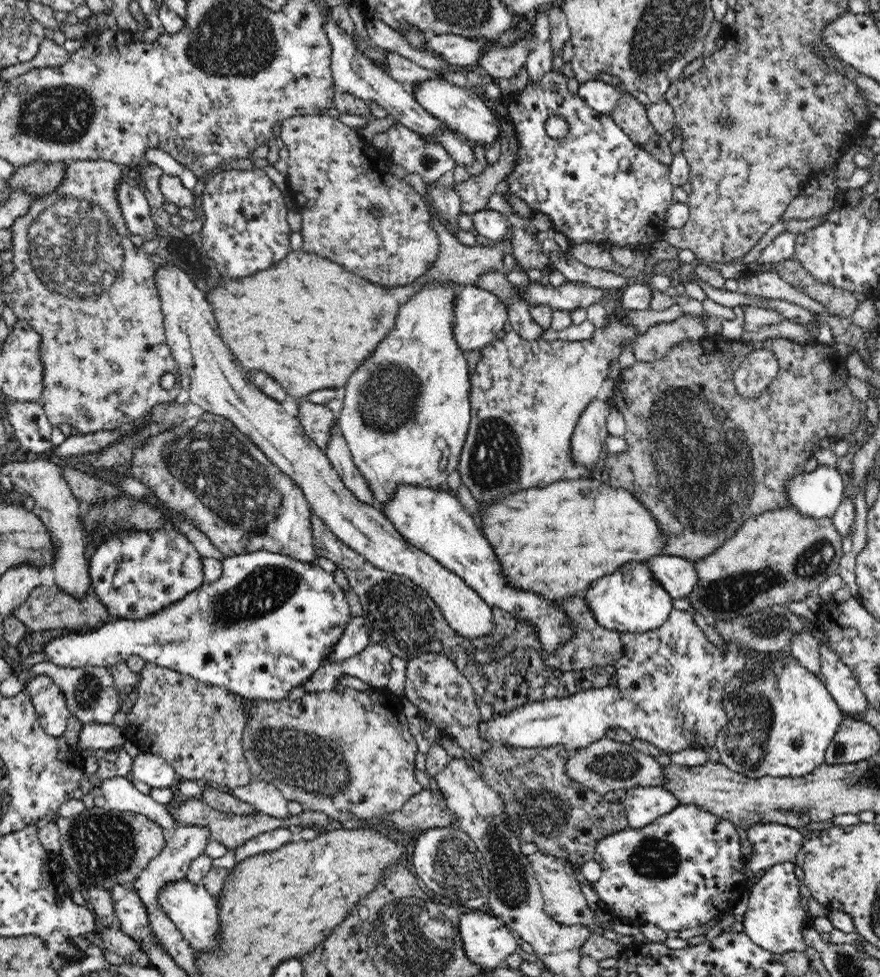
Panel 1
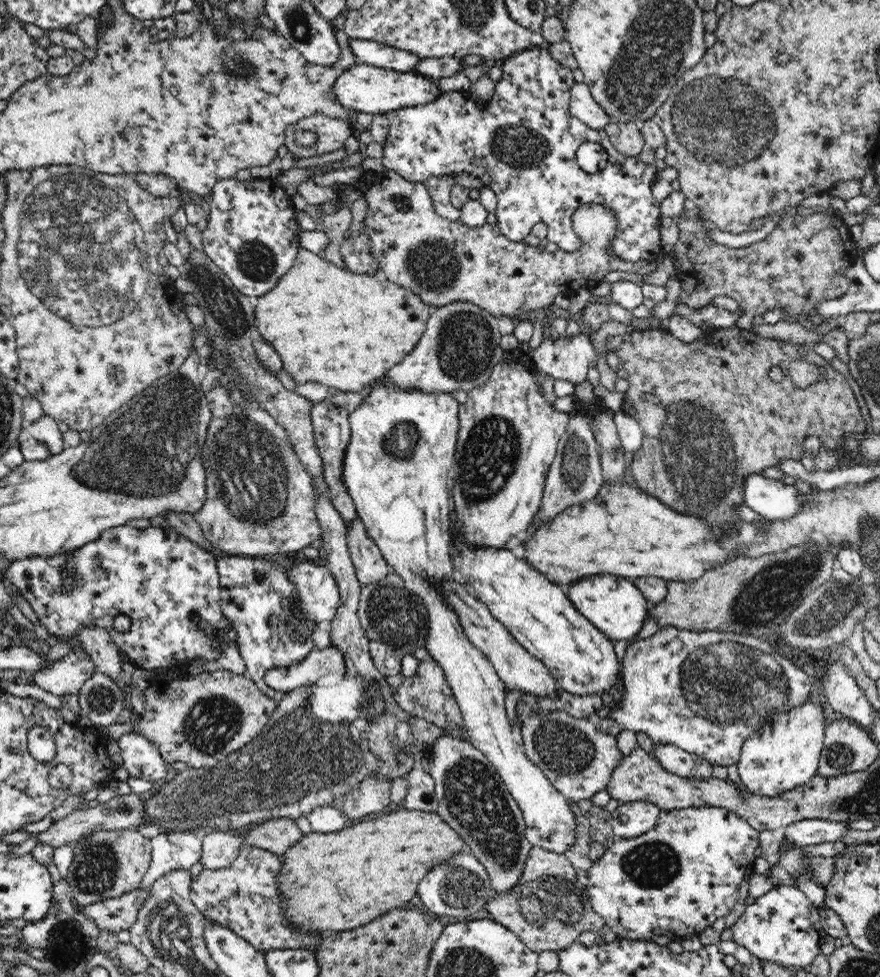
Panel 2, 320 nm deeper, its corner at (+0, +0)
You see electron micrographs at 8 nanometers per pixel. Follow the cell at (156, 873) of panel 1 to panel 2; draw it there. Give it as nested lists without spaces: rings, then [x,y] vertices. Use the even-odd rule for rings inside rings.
[[[138,888],[115,899],[104,899],[86,905],[80,909],[80,913],[90,918],[100,931],[106,930],[117,934],[122,930],[129,930],[136,920],[138,910],[142,908],[142,902],[147,898],[148,891]]]

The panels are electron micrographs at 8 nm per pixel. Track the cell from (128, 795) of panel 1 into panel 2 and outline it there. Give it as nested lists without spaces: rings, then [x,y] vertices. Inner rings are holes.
[[[172,831],[151,838],[151,862],[139,888],[148,891],[157,878],[175,870],[188,870],[196,864],[202,850],[200,836],[191,831]]]

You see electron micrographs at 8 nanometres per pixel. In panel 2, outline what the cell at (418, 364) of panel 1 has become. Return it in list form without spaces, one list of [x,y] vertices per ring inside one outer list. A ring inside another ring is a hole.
[[[376,385],[363,400],[363,403],[356,410],[349,413],[351,434],[347,446],[344,448],[344,456],[342,456],[342,470],[340,470],[342,471],[342,485],[346,487],[346,493],[352,498],[357,517],[362,522],[365,532],[376,544],[376,547],[380,550],[380,553],[384,556],[388,565],[392,567],[392,574],[396,574],[404,582],[405,588],[411,592],[411,594],[416,594],[416,596],[422,599],[424,621],[428,623],[424,650],[428,652],[428,655],[430,655],[435,662],[438,662],[440,667],[442,667],[442,672],[444,673],[446,682],[450,685],[452,694],[460,707],[460,712],[462,713],[462,725],[460,729],[457,730],[458,733],[461,734],[463,732],[462,737],[469,740],[474,747],[484,753],[492,765],[494,765],[498,774],[500,774],[501,779],[504,781],[505,786],[510,792],[510,795],[514,798],[516,803],[518,803],[518,807],[520,807],[520,811],[522,811],[522,816],[526,823],[525,835],[528,842],[533,844],[534,847],[541,847],[550,852],[564,855],[568,849],[571,849],[577,843],[577,820],[571,807],[572,801],[562,795],[560,791],[556,790],[554,785],[548,780],[548,777],[538,768],[538,766],[536,766],[536,764],[534,764],[534,762],[532,762],[532,760],[528,758],[528,755],[525,753],[523,742],[520,737],[514,734],[511,720],[509,719],[508,713],[506,713],[504,702],[506,694],[505,684],[500,680],[500,677],[497,675],[497,672],[490,661],[488,661],[488,658],[479,649],[476,649],[476,646],[472,645],[470,639],[467,638],[467,634],[464,632],[458,615],[454,612],[454,609],[447,603],[447,600],[444,597],[444,594],[446,594],[444,593],[444,584],[446,584],[446,582],[452,582],[454,579],[458,579],[457,571],[453,565],[454,556],[456,556],[452,539],[452,516],[454,511],[451,507],[451,488],[448,488],[448,482],[446,480],[448,480],[448,475],[451,472],[453,460],[456,456],[459,409],[460,404],[458,404],[456,399],[450,397],[450,393],[424,393],[418,391],[418,389],[402,391],[402,389],[392,387],[392,385]]]

